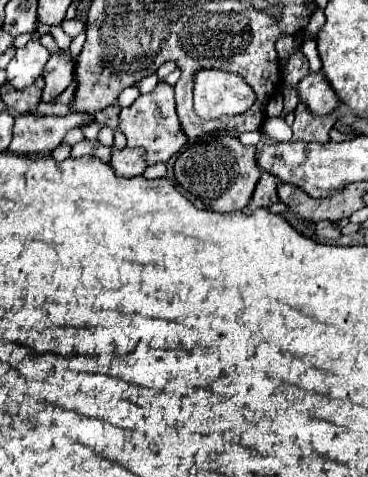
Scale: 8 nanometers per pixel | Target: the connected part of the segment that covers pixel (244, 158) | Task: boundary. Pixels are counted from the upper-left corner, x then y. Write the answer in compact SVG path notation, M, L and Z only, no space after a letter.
M230 134L200 136L198 140L188 142L174 162L174 176L178 184L220 214L242 210L250 202L260 174L262 172L256 162L256 148L242 146L240 140Z

